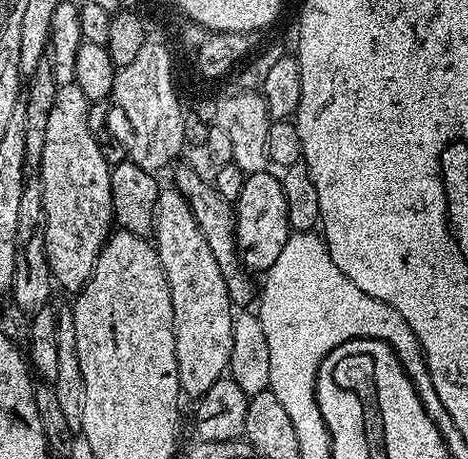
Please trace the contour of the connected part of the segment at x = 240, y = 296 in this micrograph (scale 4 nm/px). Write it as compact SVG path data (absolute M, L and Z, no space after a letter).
M181 167L177 171L175 180L177 192L189 200L191 211L195 221L199 225L199 233L207 237L207 245L211 248L211 254L215 256L215 262L219 264L219 273L223 273L223 281L227 285L229 300L234 308L245 309L249 302L255 299L254 276L250 274L244 263L241 262L241 254L237 252L237 213L234 204L219 197L219 193L213 188L212 182L201 180L201 175L193 167Z

